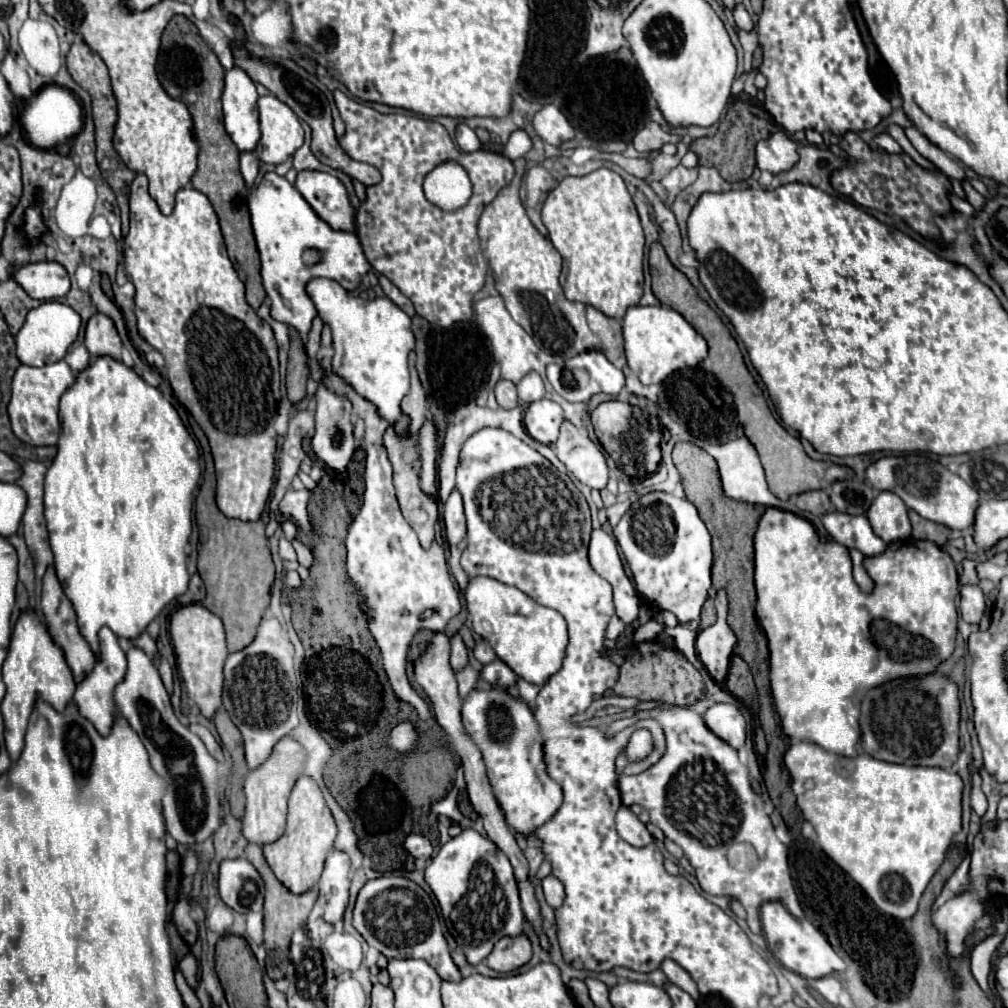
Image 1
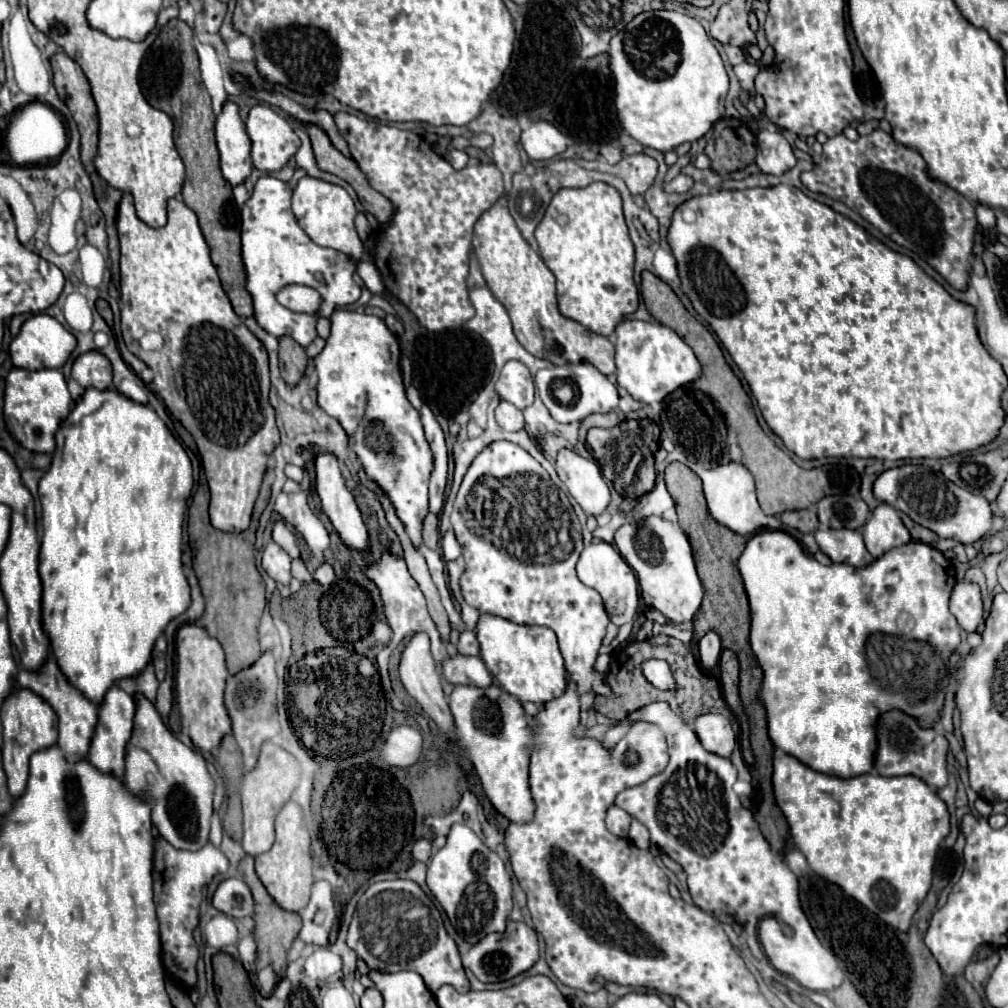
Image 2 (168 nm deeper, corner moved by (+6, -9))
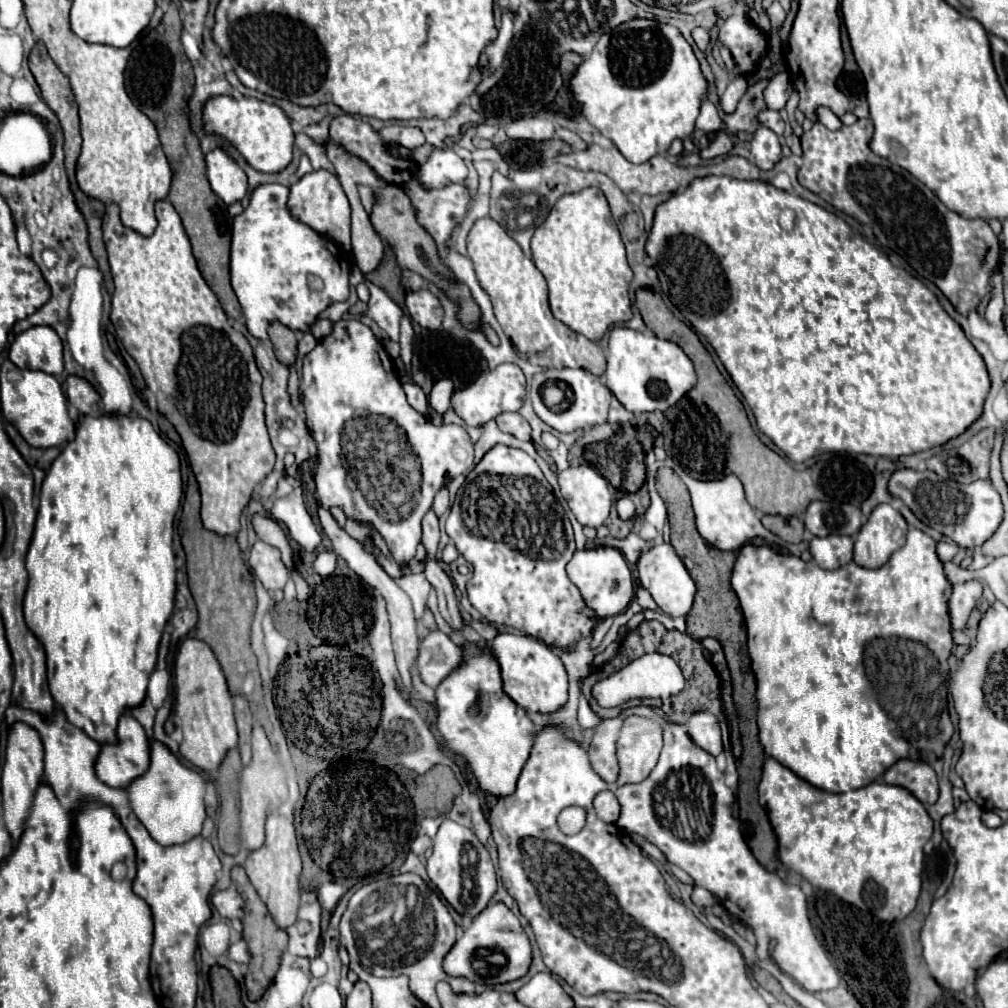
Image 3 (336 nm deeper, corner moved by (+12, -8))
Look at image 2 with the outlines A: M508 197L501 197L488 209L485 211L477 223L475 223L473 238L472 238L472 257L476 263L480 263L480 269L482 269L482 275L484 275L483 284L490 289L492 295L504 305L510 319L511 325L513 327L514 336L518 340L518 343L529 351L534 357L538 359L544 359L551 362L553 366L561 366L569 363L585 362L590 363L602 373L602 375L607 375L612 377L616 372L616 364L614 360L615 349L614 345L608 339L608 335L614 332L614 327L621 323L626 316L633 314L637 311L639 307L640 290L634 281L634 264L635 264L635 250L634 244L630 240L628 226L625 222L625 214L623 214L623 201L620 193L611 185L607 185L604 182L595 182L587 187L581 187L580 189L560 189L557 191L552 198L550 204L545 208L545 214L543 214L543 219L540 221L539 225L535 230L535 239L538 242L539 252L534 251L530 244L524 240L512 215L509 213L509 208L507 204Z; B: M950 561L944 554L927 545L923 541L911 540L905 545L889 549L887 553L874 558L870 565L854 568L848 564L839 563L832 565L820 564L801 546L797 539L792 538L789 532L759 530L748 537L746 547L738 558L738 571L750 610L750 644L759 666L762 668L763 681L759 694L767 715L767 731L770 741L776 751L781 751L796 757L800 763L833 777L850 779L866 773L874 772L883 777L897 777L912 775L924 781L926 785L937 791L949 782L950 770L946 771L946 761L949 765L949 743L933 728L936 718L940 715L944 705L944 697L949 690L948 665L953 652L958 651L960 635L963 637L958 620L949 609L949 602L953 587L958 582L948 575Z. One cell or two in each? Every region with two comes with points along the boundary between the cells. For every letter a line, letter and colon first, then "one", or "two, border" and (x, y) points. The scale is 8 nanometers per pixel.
A: two, border (539, 252), (555, 279), (557, 308), (568, 318), (607, 337)
B: two, border (932, 728), (921, 726), (901, 710), (884, 712), (876, 722), (874, 771)

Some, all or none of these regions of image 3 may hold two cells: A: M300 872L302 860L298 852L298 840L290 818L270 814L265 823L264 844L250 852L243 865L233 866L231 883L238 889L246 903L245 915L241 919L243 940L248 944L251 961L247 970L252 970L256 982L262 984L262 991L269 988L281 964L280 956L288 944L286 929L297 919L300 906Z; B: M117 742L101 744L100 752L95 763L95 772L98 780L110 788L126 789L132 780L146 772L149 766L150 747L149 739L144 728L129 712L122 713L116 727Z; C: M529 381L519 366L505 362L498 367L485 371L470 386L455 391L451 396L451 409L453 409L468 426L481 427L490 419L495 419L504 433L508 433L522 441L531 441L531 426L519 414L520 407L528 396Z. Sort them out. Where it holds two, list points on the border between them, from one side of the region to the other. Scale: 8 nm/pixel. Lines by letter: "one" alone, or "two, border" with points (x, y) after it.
A: two, border (243, 865), (242, 867), (247, 878), (271, 918), (278, 926), (285, 930)
B: one
C: two, border (518, 412), (502, 411), (494, 418)

